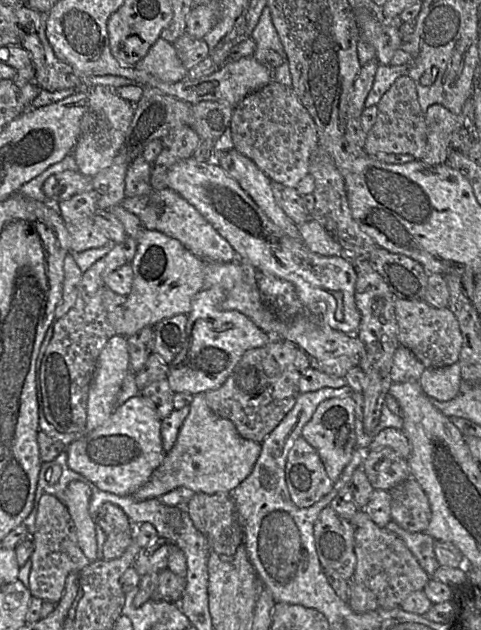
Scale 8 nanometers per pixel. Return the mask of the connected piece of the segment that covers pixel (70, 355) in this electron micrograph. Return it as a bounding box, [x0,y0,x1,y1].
[37,236,136,433]

